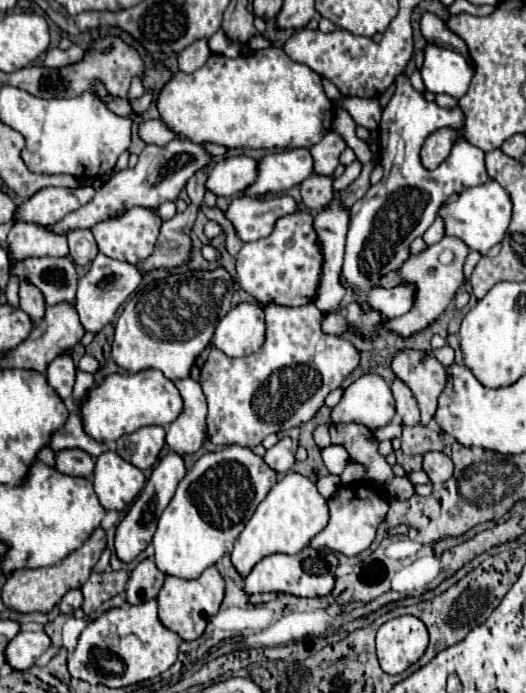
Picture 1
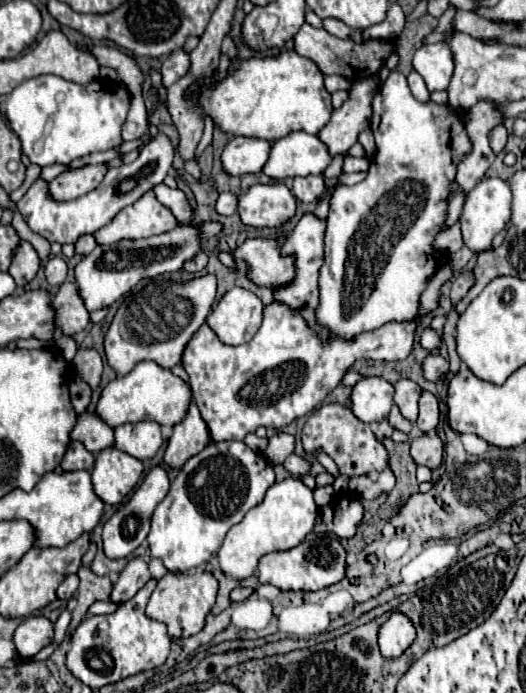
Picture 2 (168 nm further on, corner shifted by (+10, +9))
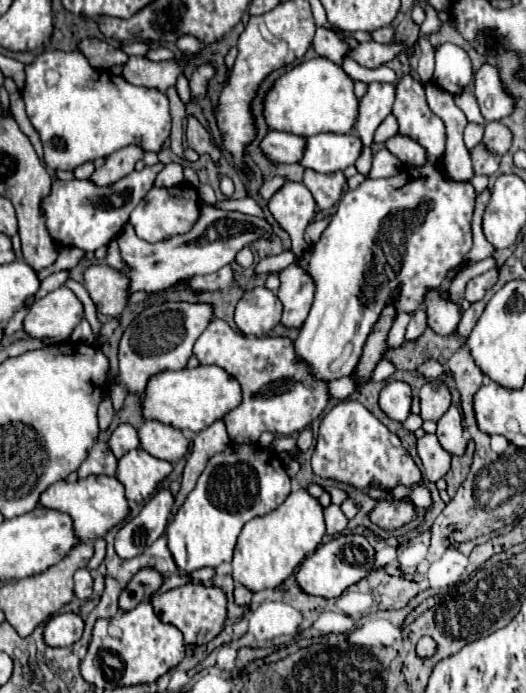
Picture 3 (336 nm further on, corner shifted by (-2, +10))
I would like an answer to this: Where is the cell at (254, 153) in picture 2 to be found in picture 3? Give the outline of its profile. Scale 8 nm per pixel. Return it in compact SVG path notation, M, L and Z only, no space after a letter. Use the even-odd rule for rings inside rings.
M270 130L260 142L260 150L274 164L294 164L304 152L304 138Z

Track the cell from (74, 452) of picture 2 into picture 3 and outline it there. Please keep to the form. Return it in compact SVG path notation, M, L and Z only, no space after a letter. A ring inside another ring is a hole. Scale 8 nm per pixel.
M98 438L96 444L92 446L88 458L80 464L78 476L80 476L80 478L92 476L92 474L114 476L114 472L116 472L116 462L118 462L118 460L112 456L106 440L104 440L104 438Z

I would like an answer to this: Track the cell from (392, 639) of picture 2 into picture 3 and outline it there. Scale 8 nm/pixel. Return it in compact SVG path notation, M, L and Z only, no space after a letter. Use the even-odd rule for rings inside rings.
M422 636L422 638L418 640L418 644L416 644L418 656L432 656L434 648L436 648L436 644L434 644L434 640L432 640L430 636Z

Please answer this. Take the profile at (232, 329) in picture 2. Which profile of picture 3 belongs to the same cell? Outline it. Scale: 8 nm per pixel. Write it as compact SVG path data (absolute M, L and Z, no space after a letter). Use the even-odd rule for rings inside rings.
M252 288L242 294L234 310L234 322L244 336L266 336L282 316L282 304L268 288Z

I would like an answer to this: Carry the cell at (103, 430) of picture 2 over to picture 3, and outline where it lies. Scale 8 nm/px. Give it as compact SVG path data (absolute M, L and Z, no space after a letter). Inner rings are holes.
M120 424L108 438L108 446L116 458L124 456L128 450L134 450L140 446L138 432L130 424Z

